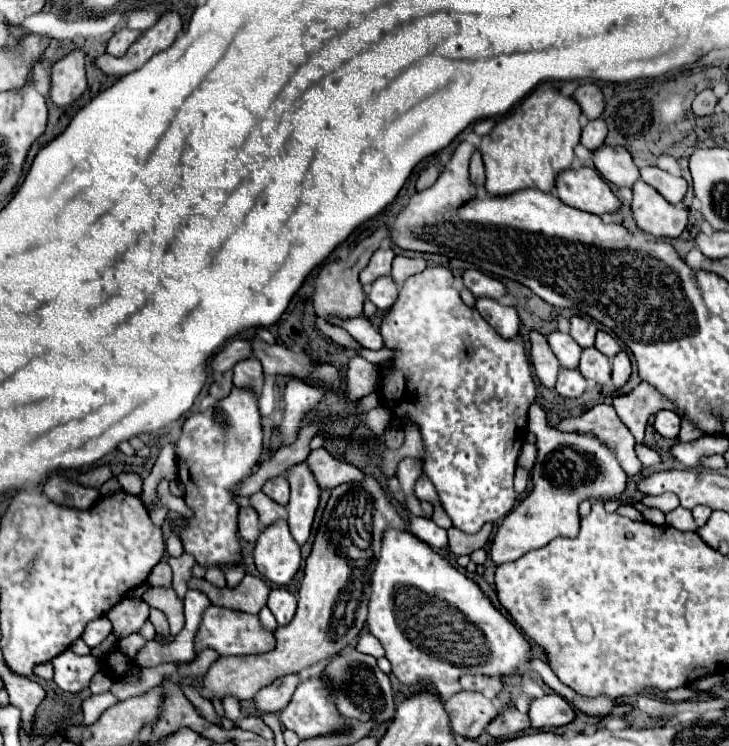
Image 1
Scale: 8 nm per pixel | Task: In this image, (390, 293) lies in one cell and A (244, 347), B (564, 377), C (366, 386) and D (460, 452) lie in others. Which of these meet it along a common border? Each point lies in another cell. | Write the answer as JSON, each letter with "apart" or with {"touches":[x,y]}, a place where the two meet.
{"A":"apart","B":"apart","C":"apart","D":{"touches":[395,300]}}

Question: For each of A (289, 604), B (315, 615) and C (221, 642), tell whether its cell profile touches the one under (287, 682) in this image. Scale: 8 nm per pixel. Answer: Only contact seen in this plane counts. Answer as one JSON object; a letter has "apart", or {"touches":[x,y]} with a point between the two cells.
{"A":"apart","B":{"touches":[274,681]},"C":"apart"}

